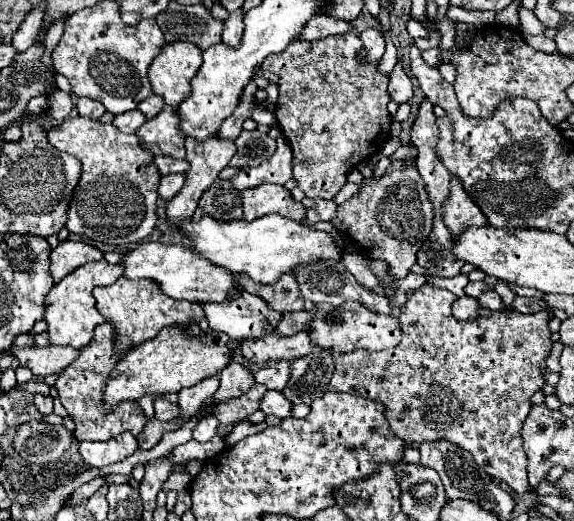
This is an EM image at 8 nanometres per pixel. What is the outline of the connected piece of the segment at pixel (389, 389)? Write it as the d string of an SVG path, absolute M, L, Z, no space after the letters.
M423 285L417 289L401 311L403 339L393 351L353 351L337 355L335 371L329 381L329 391L343 391L361 395L371 401L379 401L387 407L387 421L395 435L411 445L431 443L447 439L469 451L477 465L491 477L507 483L517 495L529 489L527 481L527 457L521 443L521 427L531 411L529 397L547 385L547 357L553 341L549 331L551 311L539 311L533 315L519 313L517 309L493 311L489 317L461 323L453 319L451 303L457 297L451 291Z

